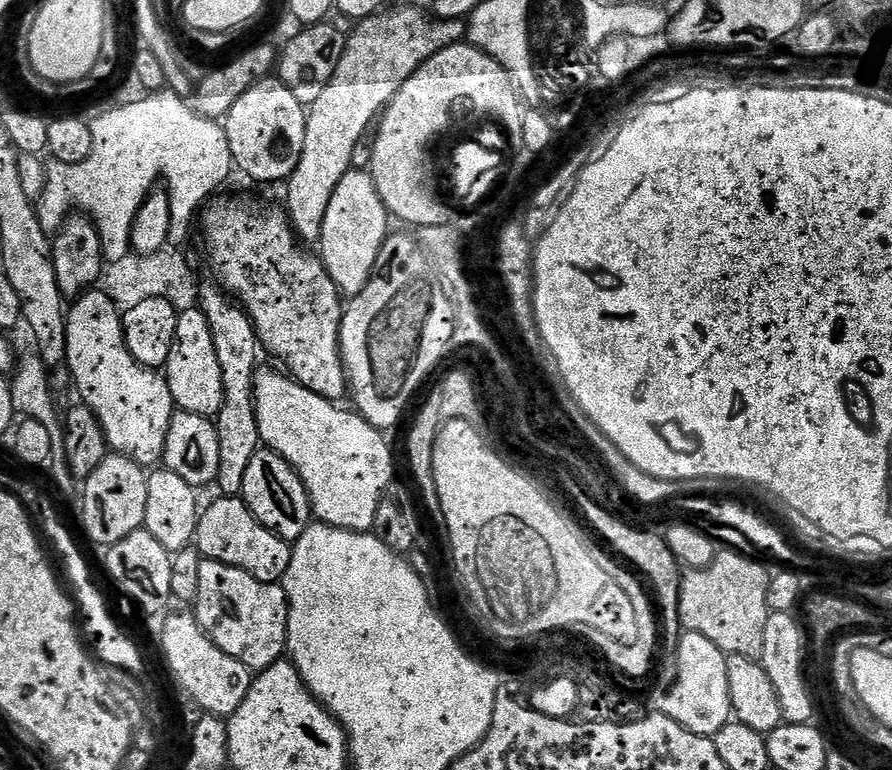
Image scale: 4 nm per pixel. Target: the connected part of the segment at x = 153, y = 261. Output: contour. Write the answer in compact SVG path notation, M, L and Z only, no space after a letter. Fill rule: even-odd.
M167 248L150 255L130 252L126 258L109 261L100 275L101 289L122 312L156 297L165 297L179 313L195 308L199 303L200 286L181 252L178 248Z

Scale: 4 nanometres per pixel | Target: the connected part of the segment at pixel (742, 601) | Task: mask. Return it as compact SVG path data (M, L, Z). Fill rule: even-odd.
M721 551L710 562L710 566L688 570L683 573L680 582L680 627L684 632L702 634L710 638L728 656L741 656L758 660L762 658L762 642L766 639L766 622L768 611L768 577L769 569L764 569L756 560L748 556L739 556L736 552Z

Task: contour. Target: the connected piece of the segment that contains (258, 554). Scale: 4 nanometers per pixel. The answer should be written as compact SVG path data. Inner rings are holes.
M223 495L217 499L205 512L203 509L196 520L194 547L201 557L246 570L246 574L258 578L258 582L280 584L290 566L292 544L266 530L266 526L262 526L262 522L258 522L245 506L243 499Z

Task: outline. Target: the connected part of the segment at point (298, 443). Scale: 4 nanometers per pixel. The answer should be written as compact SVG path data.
M260 366L253 376L261 445L277 452L298 474L308 491L313 517L319 523L371 533L374 514L392 480L392 452L384 441L385 433L366 422L359 412L347 412L339 403L306 390L306 386L280 372Z

